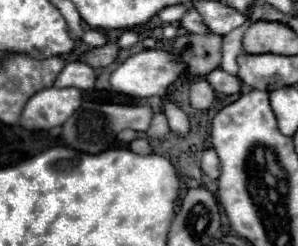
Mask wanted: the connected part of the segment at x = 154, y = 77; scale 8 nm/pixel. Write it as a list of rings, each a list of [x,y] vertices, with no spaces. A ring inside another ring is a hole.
[[[152,48],[152,50],[142,50],[130,56],[128,60],[124,60],[120,68],[112,72],[110,84],[116,92],[122,92],[134,98],[150,98],[150,96],[162,98],[166,94],[166,88],[170,88],[184,72],[186,72],[186,62],[178,54],[174,54],[172,50]]]

